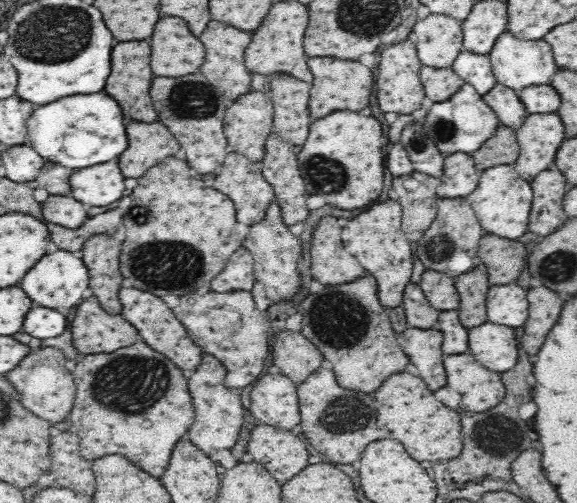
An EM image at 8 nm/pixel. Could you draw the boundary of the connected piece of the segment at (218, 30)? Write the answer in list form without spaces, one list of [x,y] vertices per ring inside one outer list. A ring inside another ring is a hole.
[[[212,20],[208,28],[200,34],[200,40],[204,42],[206,48],[206,60],[200,70],[208,78],[208,82],[220,88],[224,96],[228,96],[230,100],[236,100],[238,96],[246,94],[250,88],[250,72],[244,66],[244,50],[250,44],[250,38],[252,38],[250,32],[240,32],[240,28],[232,28],[216,20]]]

